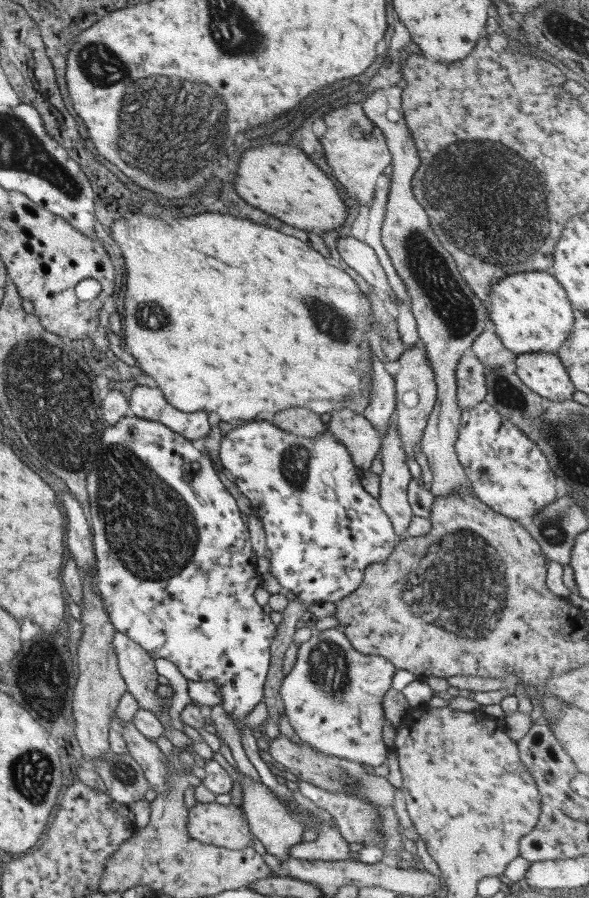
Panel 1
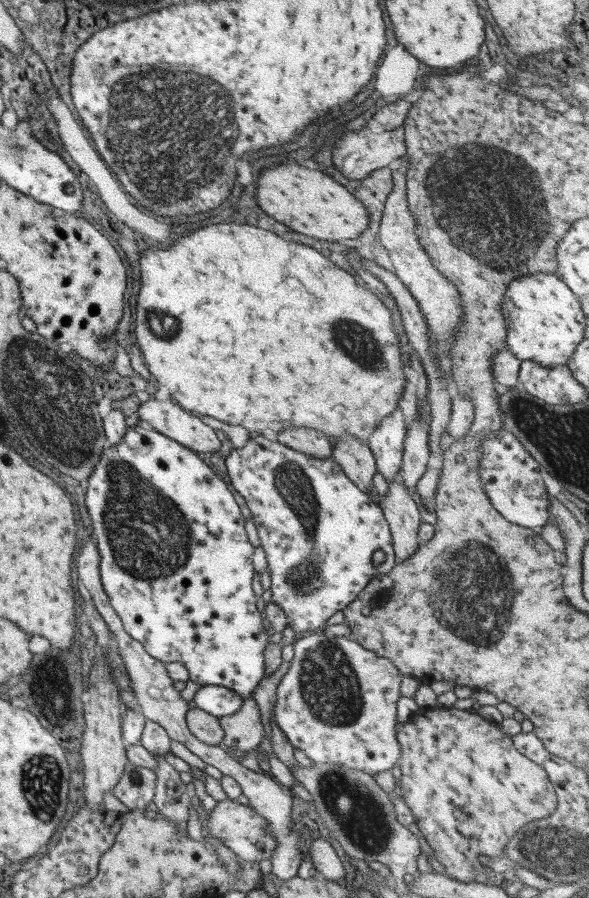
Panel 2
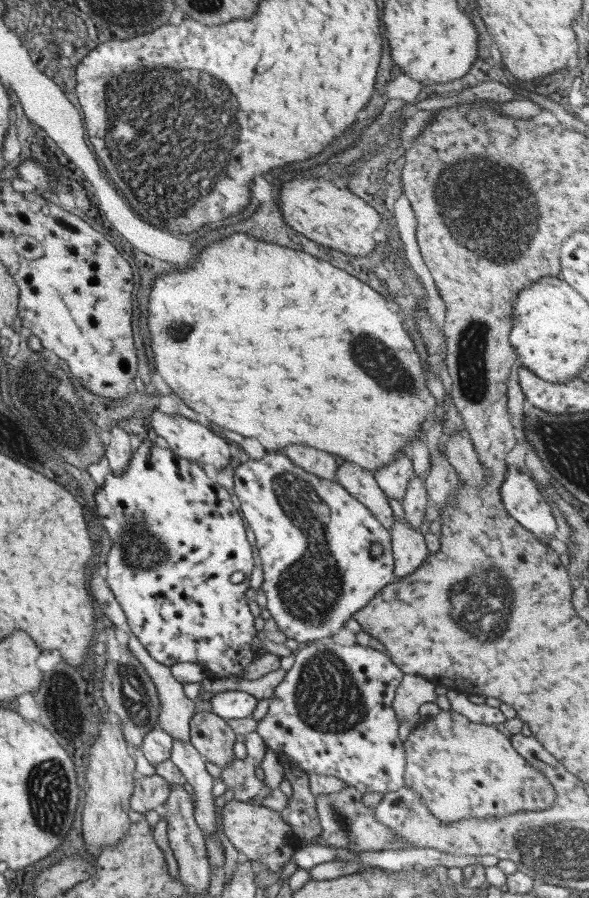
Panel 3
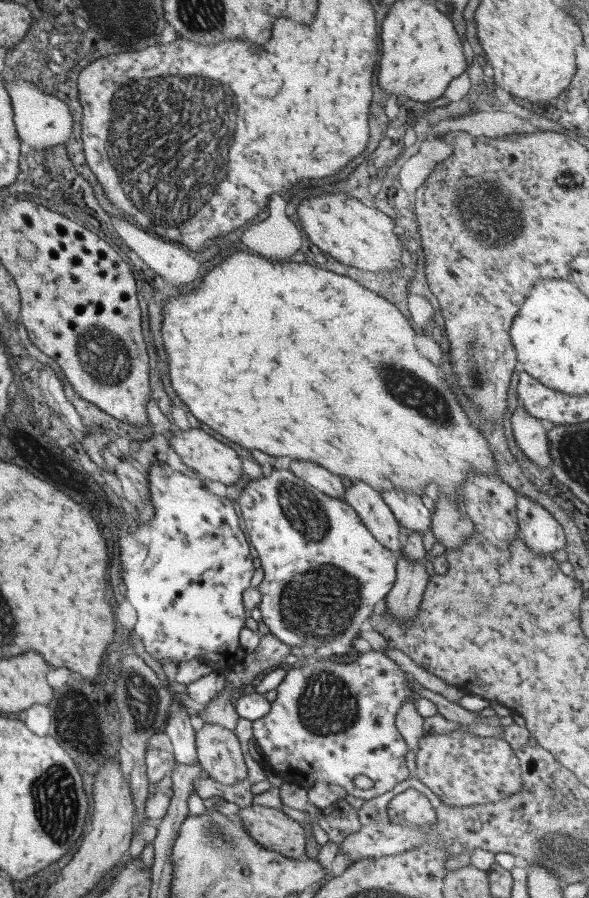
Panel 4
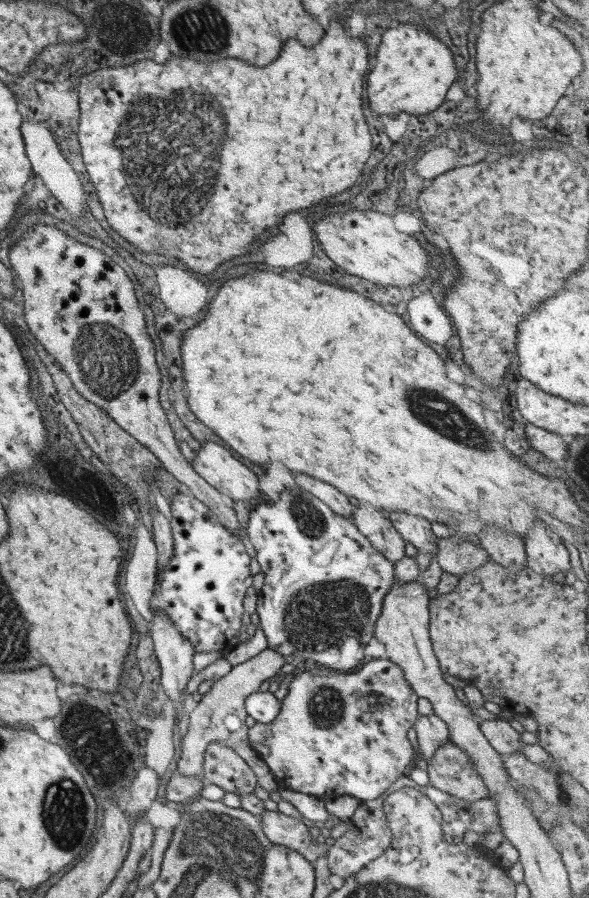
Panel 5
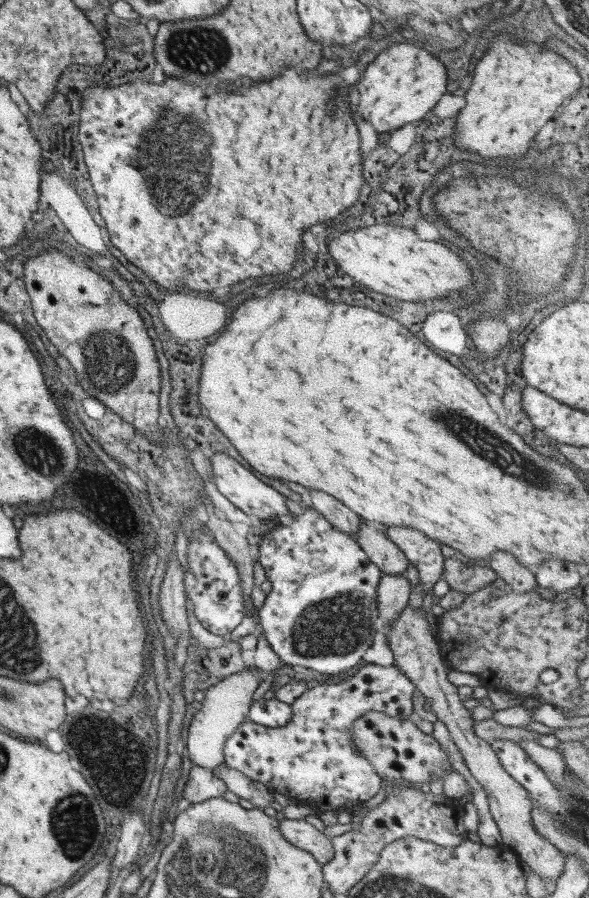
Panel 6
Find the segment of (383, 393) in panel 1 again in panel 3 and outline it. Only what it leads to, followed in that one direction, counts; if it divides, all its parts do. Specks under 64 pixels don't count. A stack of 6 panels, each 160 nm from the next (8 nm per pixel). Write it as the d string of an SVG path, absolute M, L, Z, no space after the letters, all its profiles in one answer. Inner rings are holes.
M406 450L399 451L396 459L373 471L375 482L387 498L401 502L404 497L407 481L414 475L411 459Z

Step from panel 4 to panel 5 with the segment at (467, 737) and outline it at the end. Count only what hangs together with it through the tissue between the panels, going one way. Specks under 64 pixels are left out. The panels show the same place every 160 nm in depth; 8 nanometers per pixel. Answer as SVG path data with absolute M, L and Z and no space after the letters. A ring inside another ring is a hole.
M451 741L443 742L424 769L429 786L467 802L487 799L489 791L472 768L468 754Z

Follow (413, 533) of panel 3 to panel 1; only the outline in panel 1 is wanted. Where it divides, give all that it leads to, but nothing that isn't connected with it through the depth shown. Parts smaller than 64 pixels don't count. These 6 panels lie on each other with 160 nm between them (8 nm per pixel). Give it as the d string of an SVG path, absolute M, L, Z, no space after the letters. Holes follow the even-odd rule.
M393 421L379 444L382 472L379 476L379 496L381 510L388 516L392 529L399 539L407 536L406 530L413 516L407 501L407 483L412 479L405 462L405 453Z

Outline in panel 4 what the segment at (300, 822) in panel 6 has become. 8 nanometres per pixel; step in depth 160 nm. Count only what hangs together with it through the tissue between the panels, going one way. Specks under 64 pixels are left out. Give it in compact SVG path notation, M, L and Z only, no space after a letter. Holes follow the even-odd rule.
M250 804L239 808L236 815L246 830L246 838L253 839L264 849L290 859L305 857L303 829L279 809Z

